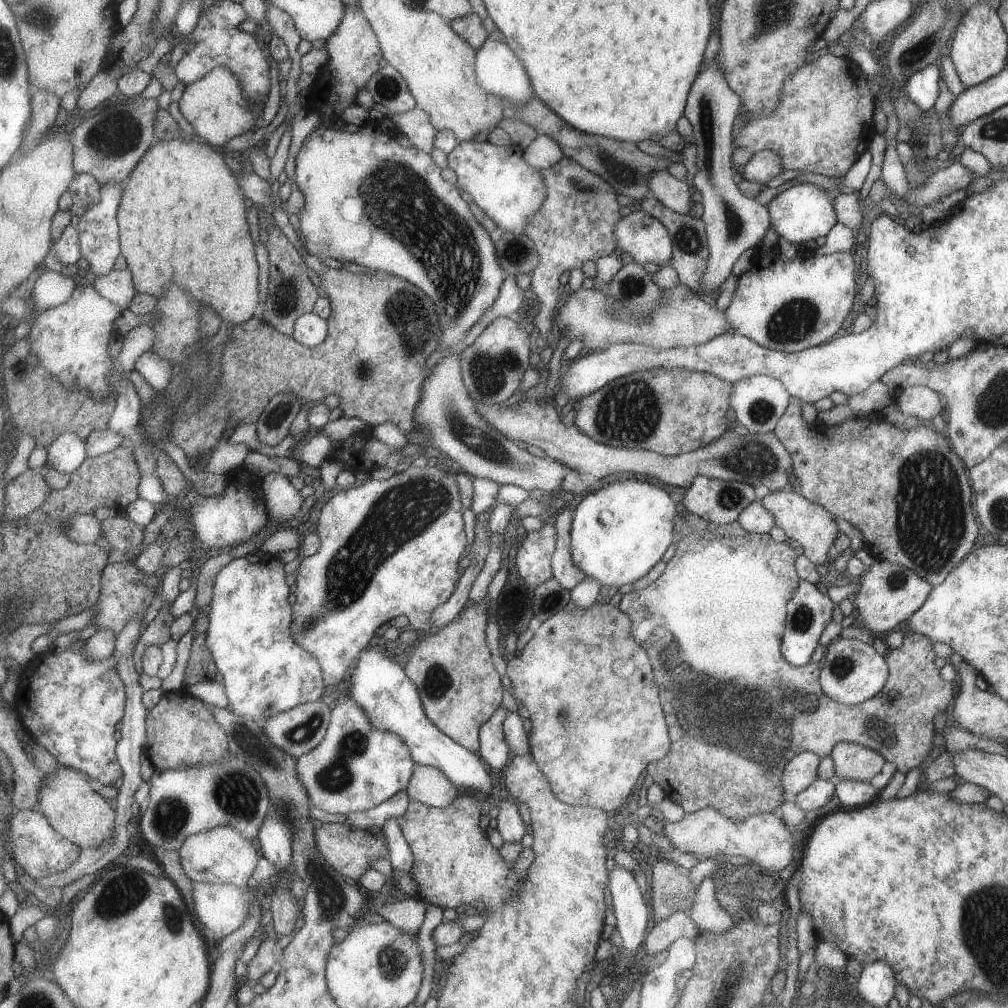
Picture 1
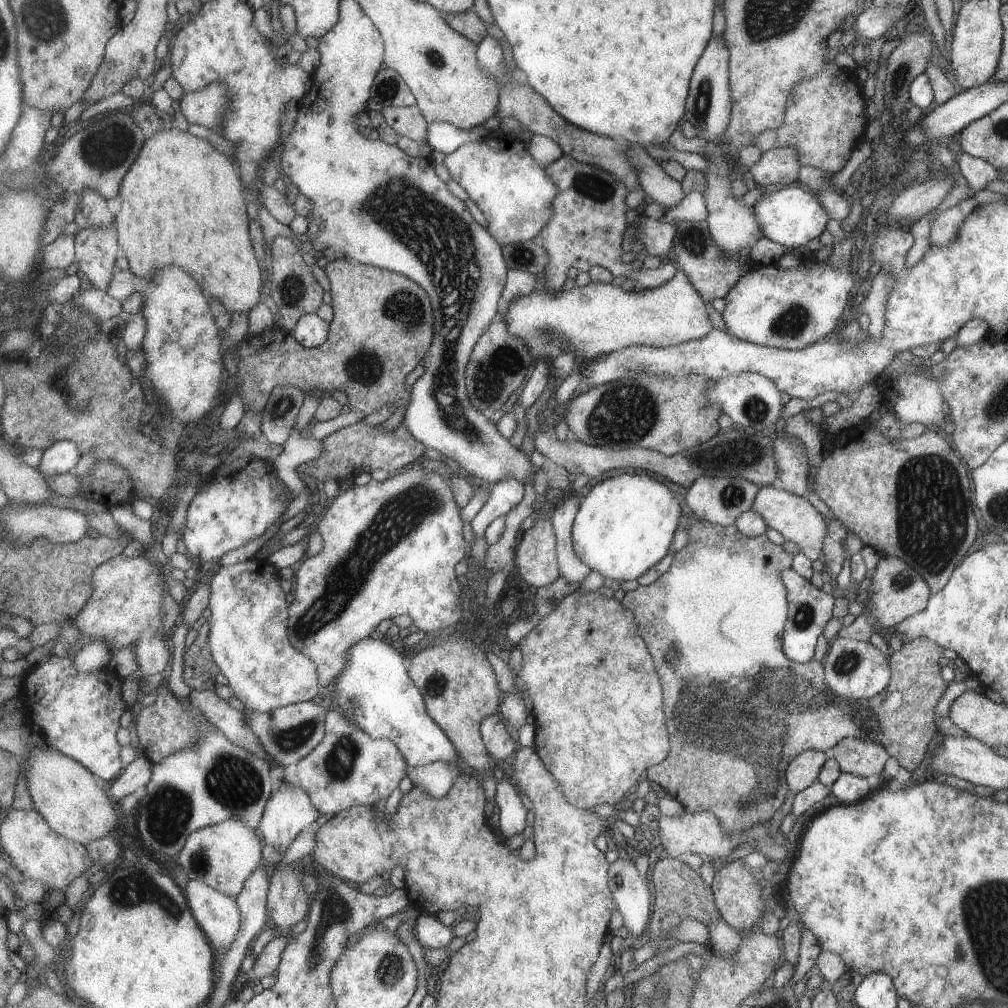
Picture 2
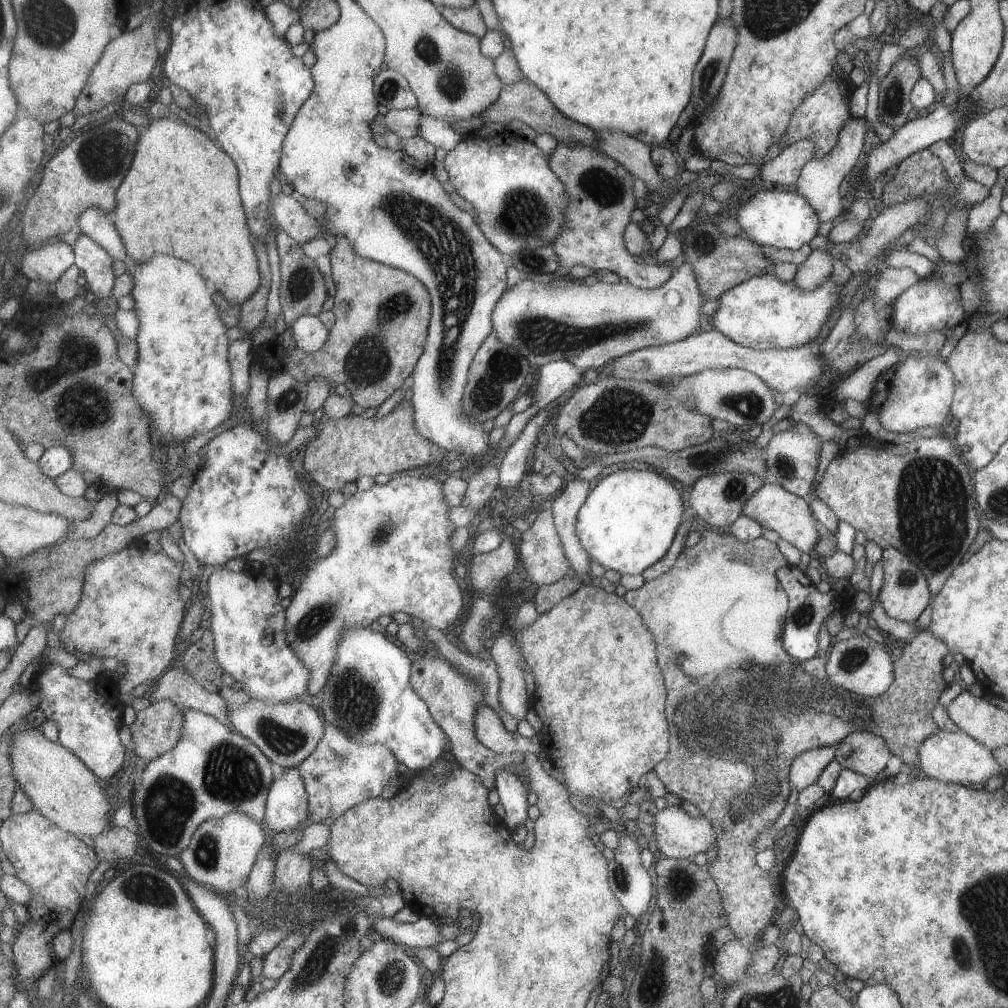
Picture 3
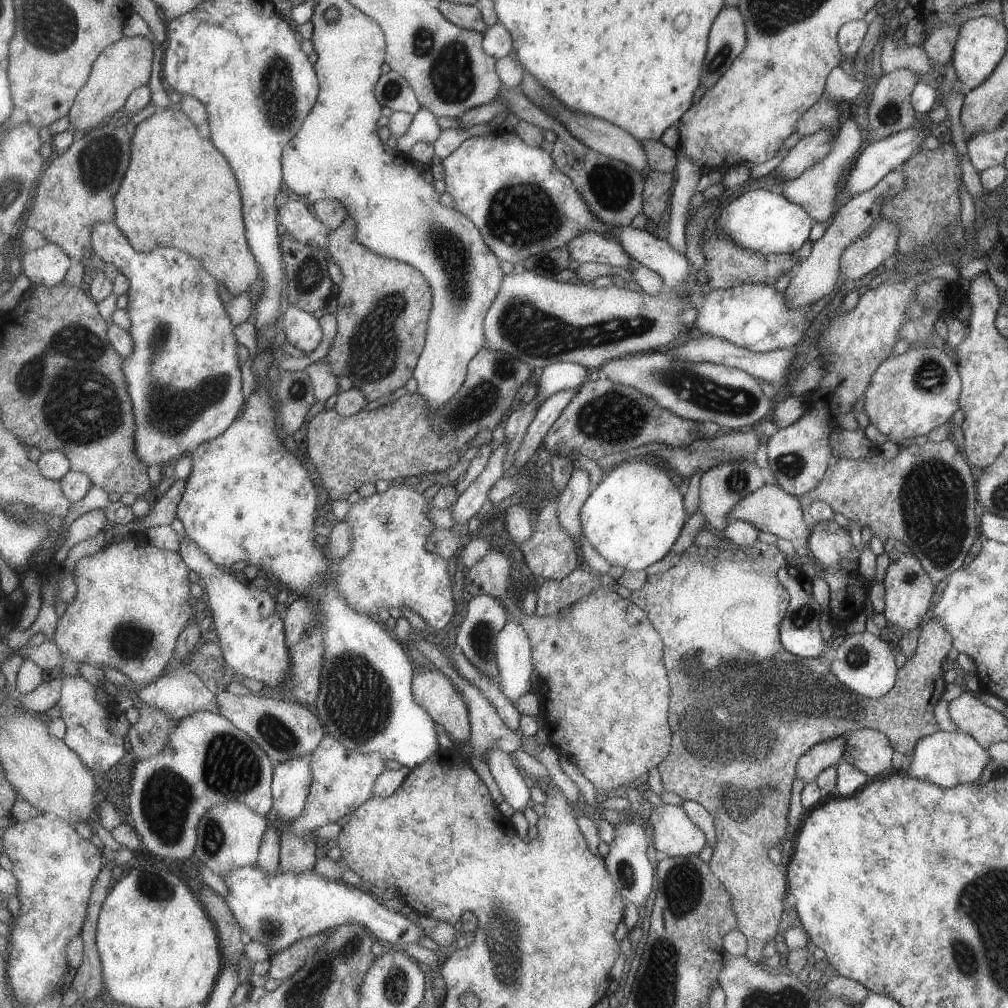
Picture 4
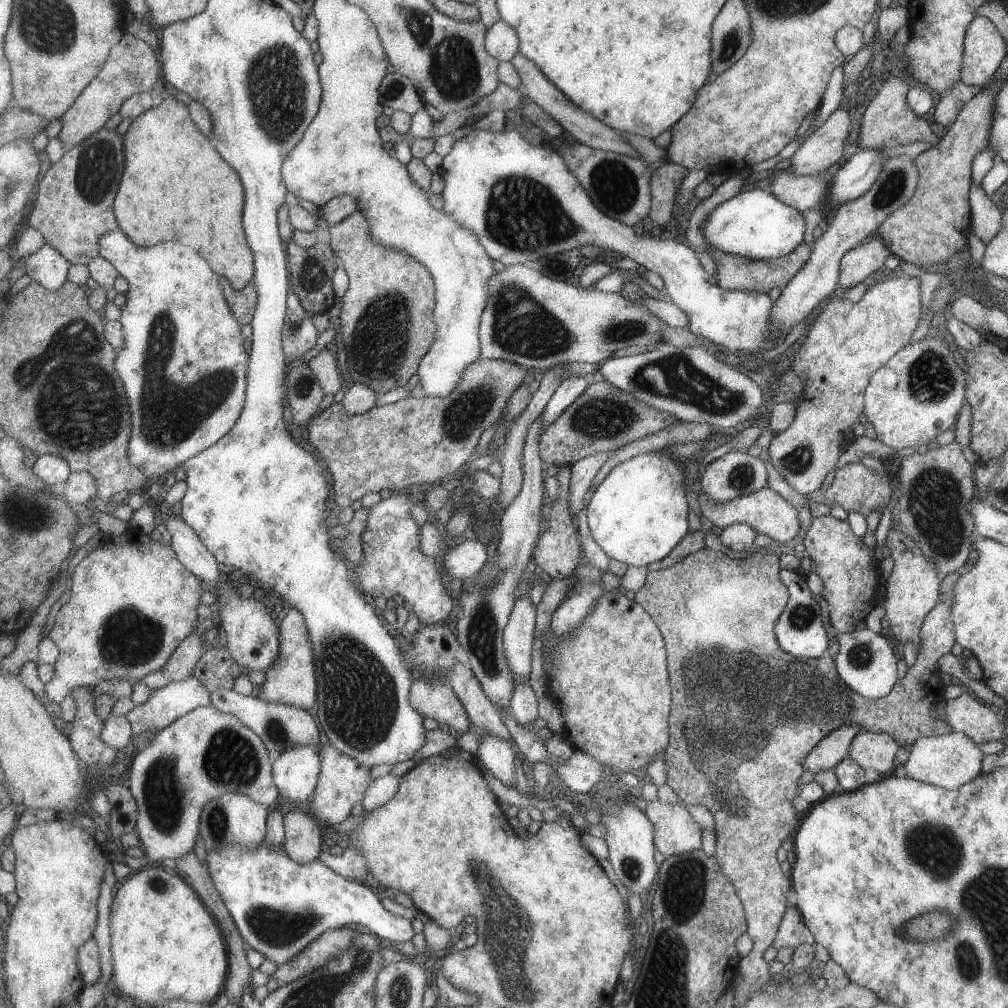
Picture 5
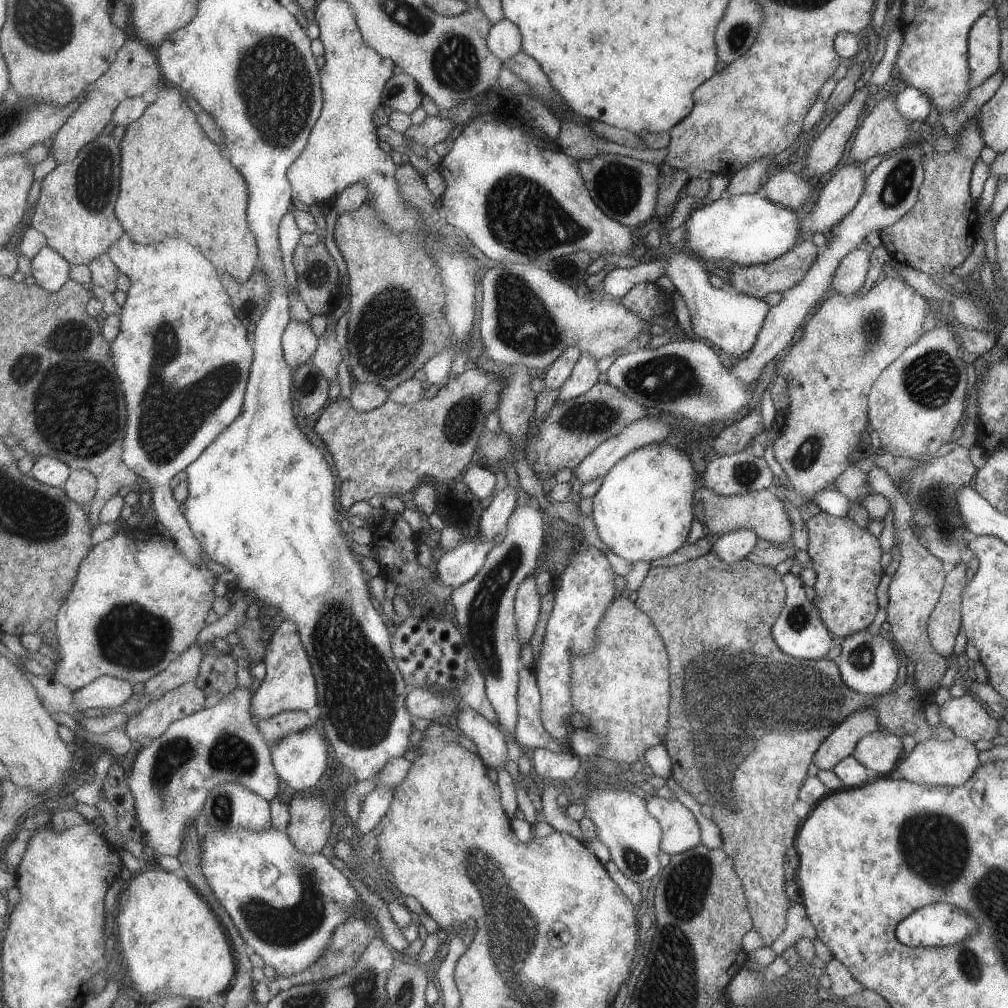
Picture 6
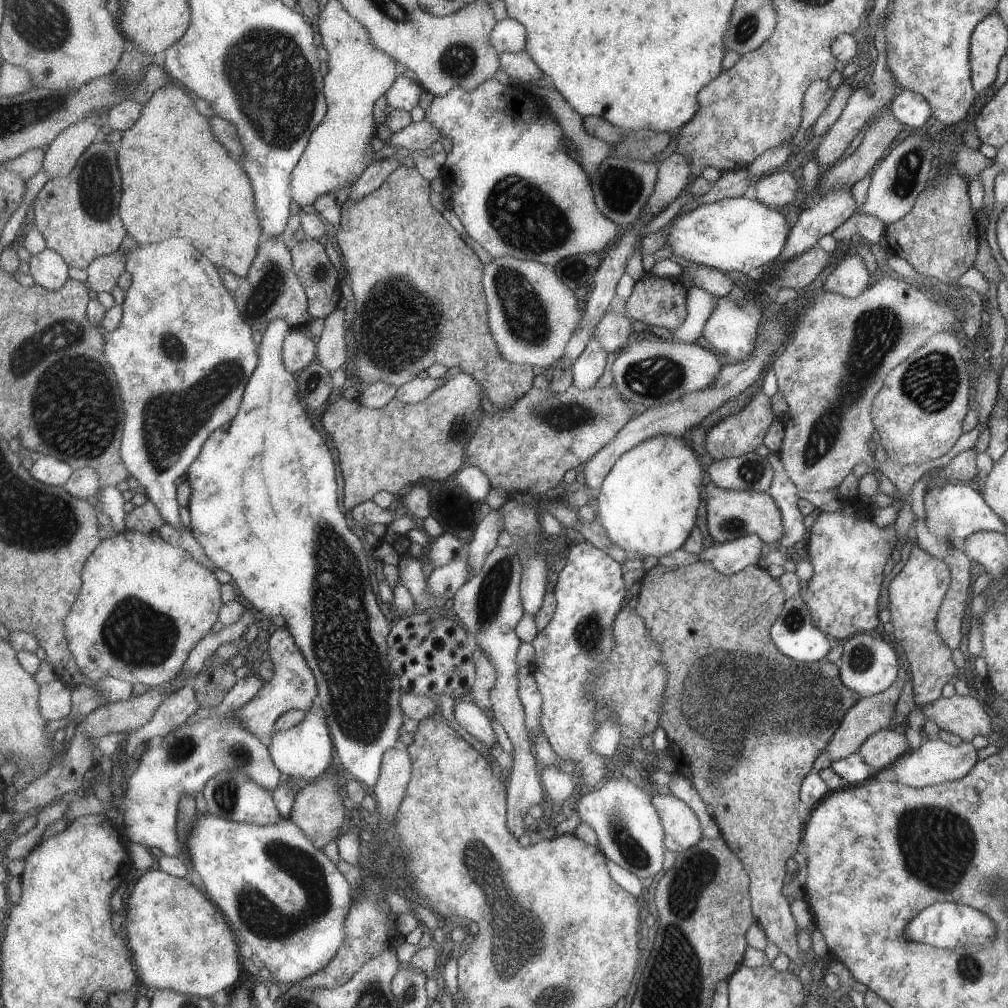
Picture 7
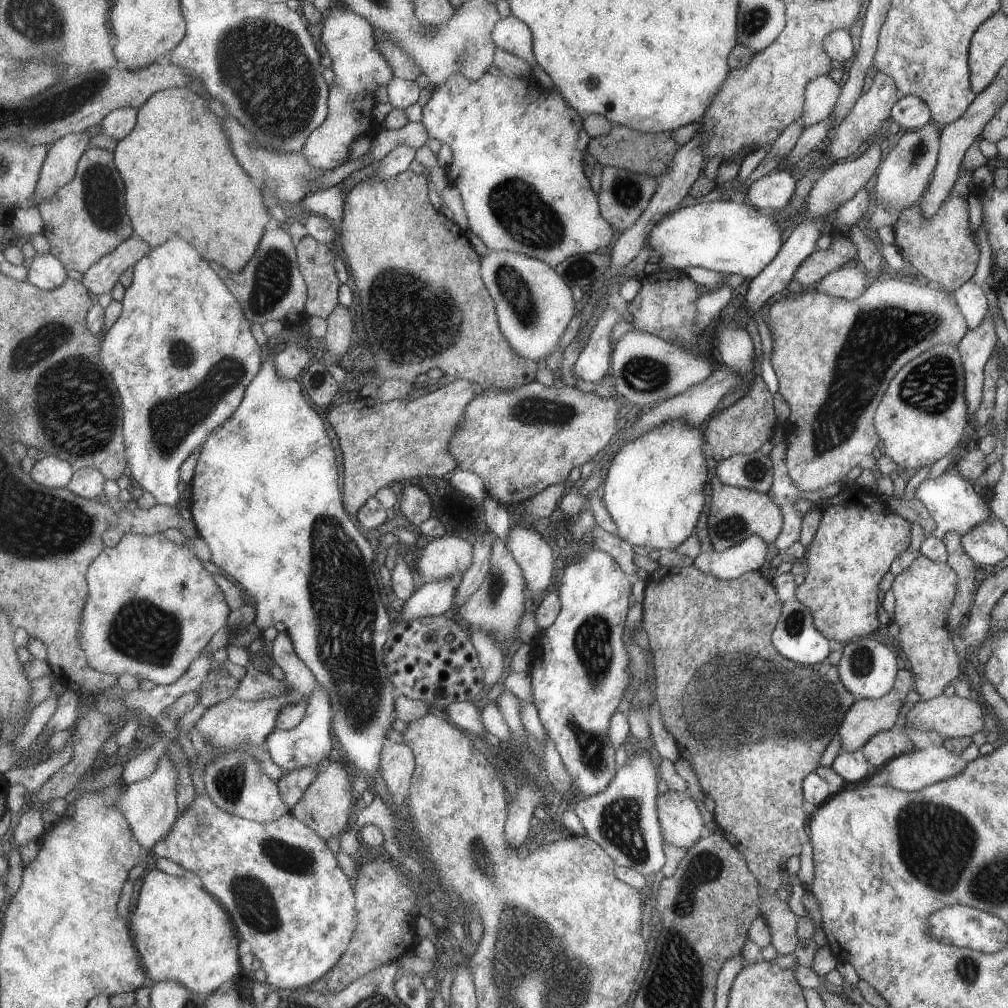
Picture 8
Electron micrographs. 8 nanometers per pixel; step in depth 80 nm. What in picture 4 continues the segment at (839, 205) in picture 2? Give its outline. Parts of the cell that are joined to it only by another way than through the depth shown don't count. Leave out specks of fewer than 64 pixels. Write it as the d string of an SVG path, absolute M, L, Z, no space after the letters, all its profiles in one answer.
M853 114L839 126L838 133L832 142L829 154L825 155L820 161L817 161L813 166L807 167L801 174L798 174L794 179L788 181L778 181L777 185L780 189L780 194L785 200L799 205L807 214L817 223L826 224L831 216L833 216L833 208L835 194L837 194L837 180L841 176L843 169L848 168L851 160L855 158L859 145L861 144L861 136L859 128L853 121Z

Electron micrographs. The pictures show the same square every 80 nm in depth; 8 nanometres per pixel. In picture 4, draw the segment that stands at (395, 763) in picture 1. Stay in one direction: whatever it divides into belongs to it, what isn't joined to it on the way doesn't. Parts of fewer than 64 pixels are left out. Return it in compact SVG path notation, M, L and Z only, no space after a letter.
M326 733L319 748L311 754L314 781L305 810L290 826L290 831L306 835L325 825L336 823L371 799L377 777L385 771L386 758L379 753L366 755L343 746L331 733Z

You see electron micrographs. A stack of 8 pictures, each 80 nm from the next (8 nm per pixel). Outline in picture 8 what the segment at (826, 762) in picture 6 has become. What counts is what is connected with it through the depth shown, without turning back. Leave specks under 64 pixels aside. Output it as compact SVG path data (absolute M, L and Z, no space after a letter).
M900 667L894 686L887 694L883 694L883 697L873 700L859 698L856 702L853 701L847 710L846 717L843 718L842 723L838 726L839 752L855 752L855 750L860 750L876 733L891 729L895 725L899 708L901 708L905 696L913 689L913 675L911 672L907 672L907 670Z

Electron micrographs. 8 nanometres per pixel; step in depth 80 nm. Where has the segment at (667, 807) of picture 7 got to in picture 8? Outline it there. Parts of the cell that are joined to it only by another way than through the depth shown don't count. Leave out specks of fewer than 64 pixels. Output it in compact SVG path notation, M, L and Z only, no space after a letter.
M668 790L658 794L656 812L665 844L689 848L706 834L701 814L688 793Z

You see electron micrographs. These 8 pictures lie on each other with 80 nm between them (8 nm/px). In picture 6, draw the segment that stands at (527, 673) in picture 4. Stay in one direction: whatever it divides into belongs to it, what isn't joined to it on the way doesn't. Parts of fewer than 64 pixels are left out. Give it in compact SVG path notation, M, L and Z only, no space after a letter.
M537 572L519 585L516 598L516 619L522 648L533 638L542 609L542 598L537 590Z

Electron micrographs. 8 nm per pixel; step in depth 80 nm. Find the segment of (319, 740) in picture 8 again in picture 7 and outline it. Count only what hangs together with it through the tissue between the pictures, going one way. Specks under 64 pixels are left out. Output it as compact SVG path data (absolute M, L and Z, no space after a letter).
M316 701L306 711L306 717L297 726L273 733L269 748L279 770L299 780L301 786L323 776L323 772L329 768L333 760L333 750L336 750L323 704Z

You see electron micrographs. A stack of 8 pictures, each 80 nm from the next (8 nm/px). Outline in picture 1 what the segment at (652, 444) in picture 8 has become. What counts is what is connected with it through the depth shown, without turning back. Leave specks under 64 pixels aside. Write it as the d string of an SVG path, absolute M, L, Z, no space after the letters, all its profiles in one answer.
M627 478L599 487L575 506L570 524L570 557L580 571L594 578L599 584L616 586L635 582L656 562L661 560L671 542L675 504L665 490L645 481Z

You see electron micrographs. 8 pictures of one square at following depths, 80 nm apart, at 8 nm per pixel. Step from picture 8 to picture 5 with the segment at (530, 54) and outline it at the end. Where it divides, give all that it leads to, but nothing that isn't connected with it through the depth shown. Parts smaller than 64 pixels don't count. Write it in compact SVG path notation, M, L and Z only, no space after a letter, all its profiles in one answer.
M498 20L487 31L486 47L491 56L500 61L510 61L520 52L520 36L508 22Z

